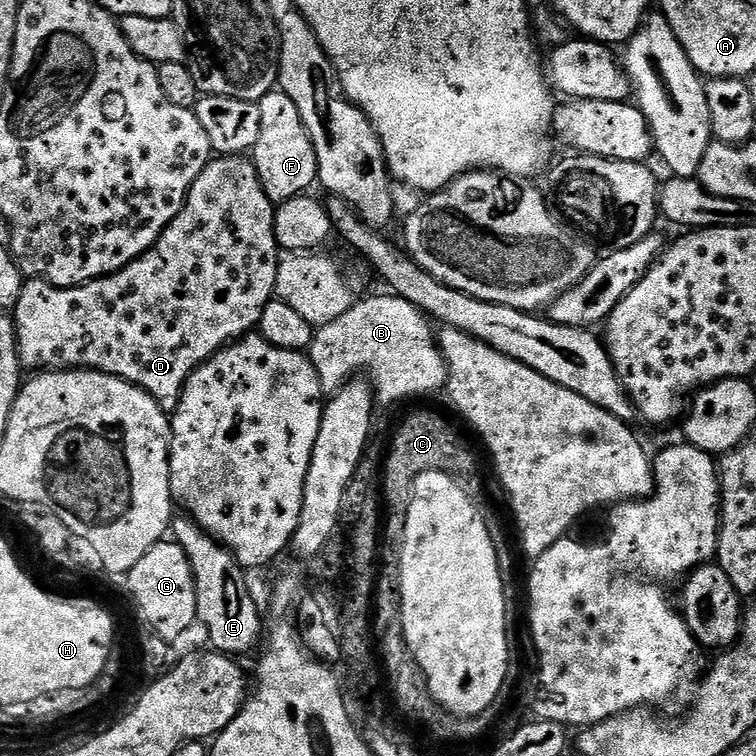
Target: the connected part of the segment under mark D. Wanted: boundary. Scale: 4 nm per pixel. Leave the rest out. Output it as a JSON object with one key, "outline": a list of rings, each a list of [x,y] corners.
{"outline":[[[241,154],[238,156],[216,156],[208,161],[207,166],[202,170],[202,174],[198,174],[198,178],[194,178],[194,186],[190,186],[190,190],[186,194],[186,202],[182,206],[182,210],[178,214],[178,218],[174,218],[174,222],[170,222],[170,226],[166,226],[166,230],[162,230],[162,234],[158,238],[158,242],[154,242],[154,246],[150,250],[143,252],[138,259],[130,262],[122,270],[118,270],[109,276],[103,276],[101,280],[91,280],[88,284],[79,284],[77,288],[56,288],[50,282],[45,280],[33,280],[31,278],[25,279],[22,290],[18,294],[18,302],[14,309],[14,319],[16,322],[16,337],[18,338],[18,350],[20,351],[20,367],[21,369],[28,370],[33,368],[33,373],[39,374],[45,370],[91,370],[93,372],[105,372],[111,376],[122,378],[126,382],[130,382],[134,386],[138,386],[142,390],[146,390],[146,394],[150,394],[150,398],[154,398],[154,402],[158,402],[158,406],[166,413],[173,413],[176,411],[178,402],[182,398],[182,390],[186,386],[186,382],[190,378],[190,374],[200,364],[205,364],[210,357],[219,352],[220,349],[232,343],[234,340],[239,340],[241,336],[249,335],[259,325],[262,318],[262,310],[268,303],[276,296],[276,275],[278,274],[278,266],[280,260],[278,259],[278,245],[276,243],[276,208],[272,200],[266,198],[266,190],[262,190],[262,182],[258,178],[258,170],[252,165],[251,159],[247,155]]]}

